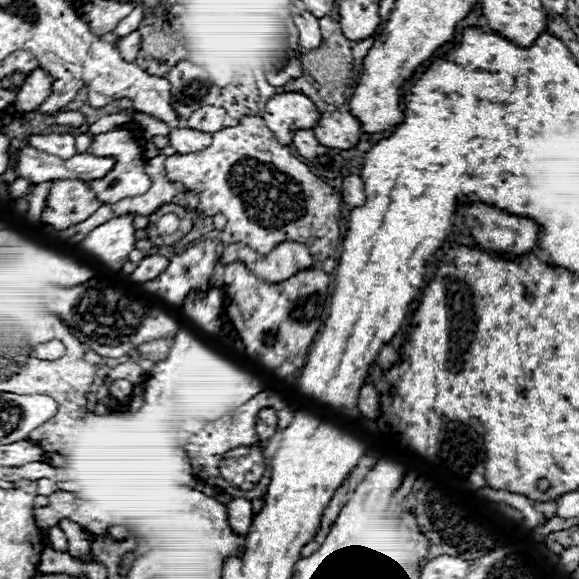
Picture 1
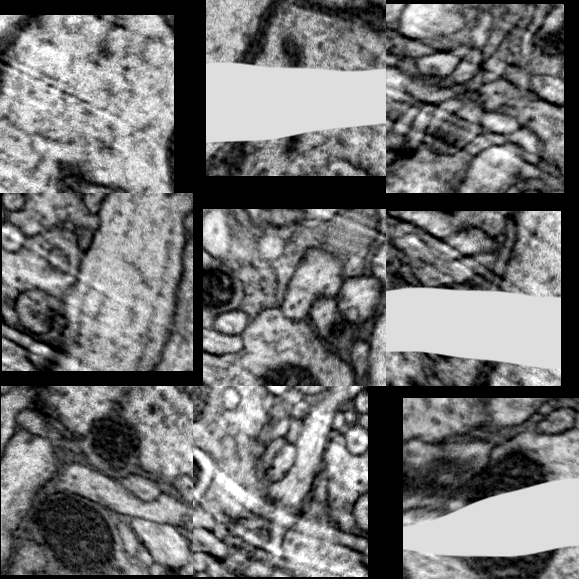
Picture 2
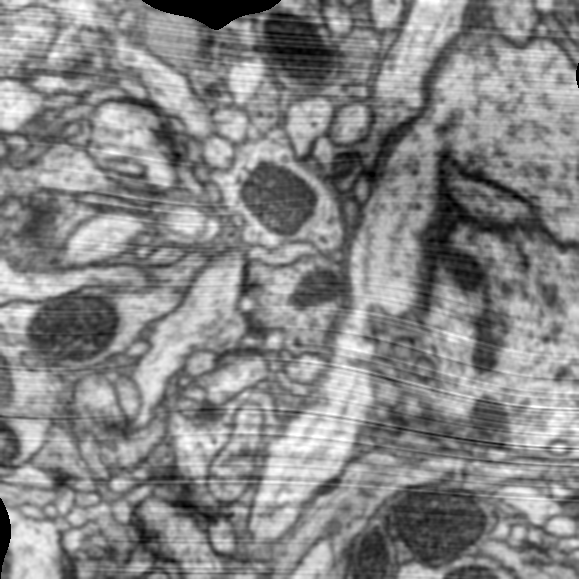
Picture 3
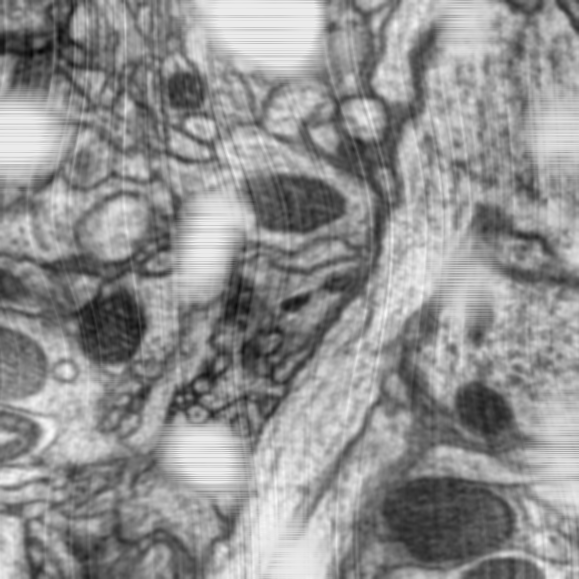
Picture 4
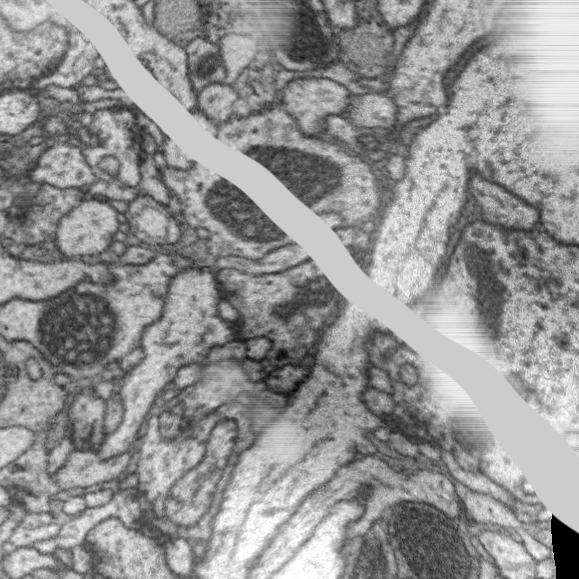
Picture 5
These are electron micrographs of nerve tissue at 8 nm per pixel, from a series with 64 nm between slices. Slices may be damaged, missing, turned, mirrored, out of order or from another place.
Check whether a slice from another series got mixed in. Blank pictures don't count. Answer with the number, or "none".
none

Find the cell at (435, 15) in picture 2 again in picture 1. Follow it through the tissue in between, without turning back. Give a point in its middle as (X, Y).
(39, 85)

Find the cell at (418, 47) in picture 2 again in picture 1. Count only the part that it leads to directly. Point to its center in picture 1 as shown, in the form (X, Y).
(74, 119)

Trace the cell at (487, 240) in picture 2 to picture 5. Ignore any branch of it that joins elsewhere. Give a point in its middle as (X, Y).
(283, 259)

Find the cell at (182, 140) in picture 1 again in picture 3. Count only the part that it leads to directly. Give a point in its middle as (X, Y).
(219, 153)

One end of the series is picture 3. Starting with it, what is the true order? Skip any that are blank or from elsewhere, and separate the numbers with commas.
3, 5, 1, 4, 2

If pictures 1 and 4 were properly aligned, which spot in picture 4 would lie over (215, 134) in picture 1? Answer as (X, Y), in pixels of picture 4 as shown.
(214, 147)

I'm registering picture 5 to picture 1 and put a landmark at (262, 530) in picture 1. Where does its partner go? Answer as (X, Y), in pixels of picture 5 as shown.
(203, 565)

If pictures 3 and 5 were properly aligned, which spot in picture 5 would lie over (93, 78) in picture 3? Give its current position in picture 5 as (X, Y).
(95, 88)

